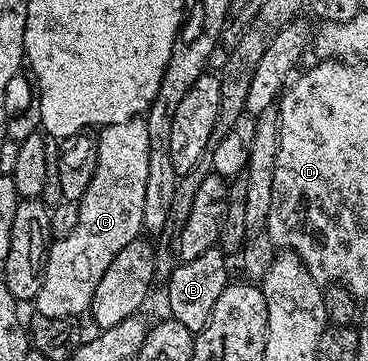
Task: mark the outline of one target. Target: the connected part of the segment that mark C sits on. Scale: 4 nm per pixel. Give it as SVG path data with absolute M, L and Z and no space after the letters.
M134 119L132 121L124 121L118 125L107 125L100 130L97 137L97 166L95 167L95 175L91 175L91 183L87 187L87 191L82 195L78 204L79 223L75 227L75 231L71 231L71 235L67 235L67 239L56 239L49 246L49 255L45 259L45 274L43 275L43 283L39 287L39 295L35 302L36 312L42 317L68 317L70 319L80 318L80 313L90 308L93 304L93 296L95 295L95 287L99 287L99 281L103 279L103 271L107 271L107 267L111 267L111 259L115 259L115 255L119 255L119 251L123 251L123 247L127 247L127 243L138 240L143 233L143 195L147 192L147 127L144 120Z

